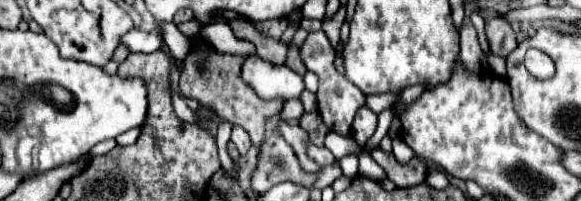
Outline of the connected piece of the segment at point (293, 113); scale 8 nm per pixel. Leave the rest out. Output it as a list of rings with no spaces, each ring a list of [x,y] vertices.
[[[290,99],[285,102],[280,113],[280,117],[284,120],[299,119],[304,113],[303,105],[299,99]]]

